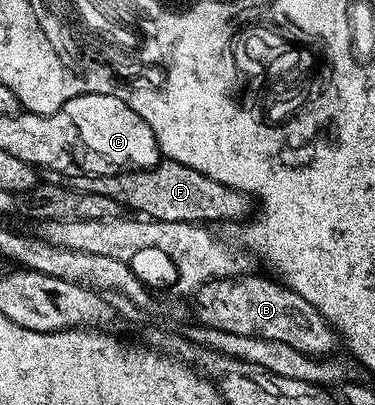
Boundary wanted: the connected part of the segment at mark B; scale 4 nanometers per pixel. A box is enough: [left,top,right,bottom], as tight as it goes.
[193,274,337,357]

